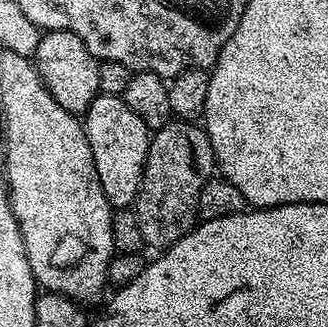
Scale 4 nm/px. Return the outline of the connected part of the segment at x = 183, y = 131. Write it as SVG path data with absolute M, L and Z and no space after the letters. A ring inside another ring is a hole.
M169 122L150 137L139 196L133 205L141 234L148 245L156 244L156 249L162 250L195 227L201 186L212 179L216 168L213 146L198 123Z

